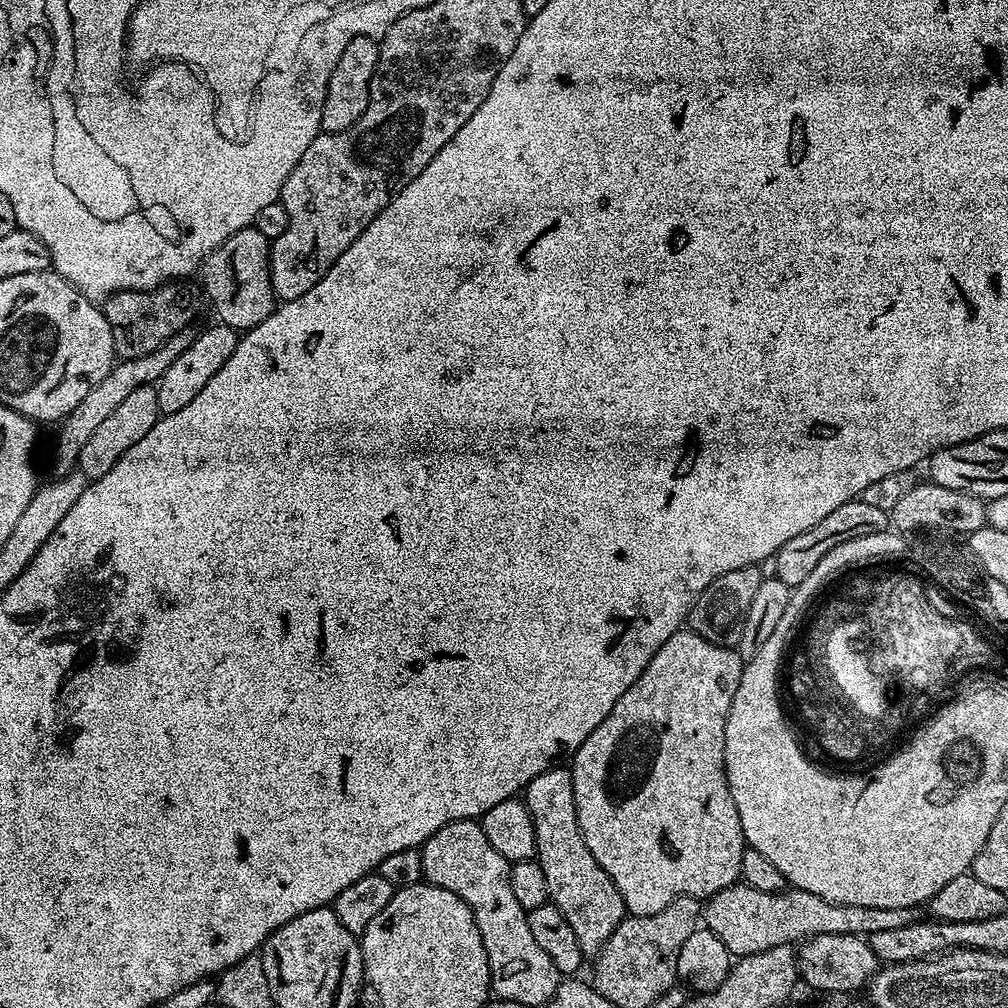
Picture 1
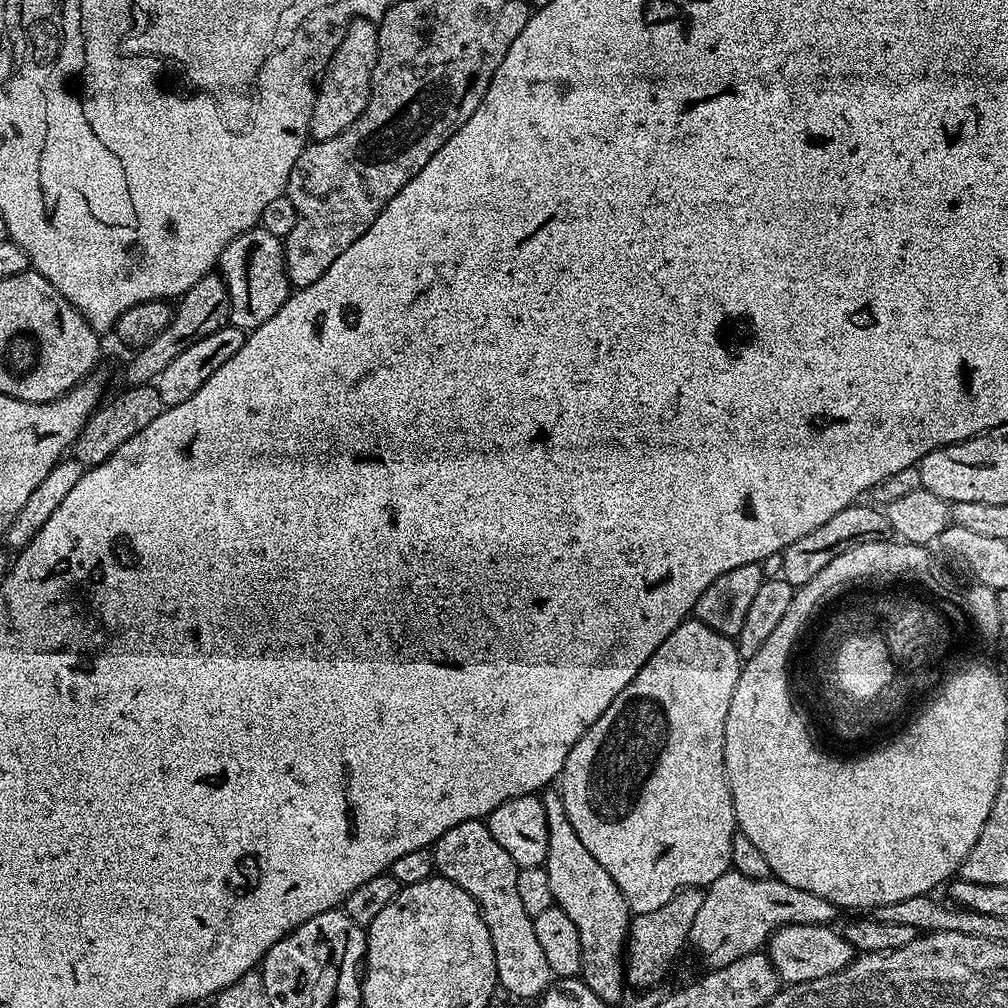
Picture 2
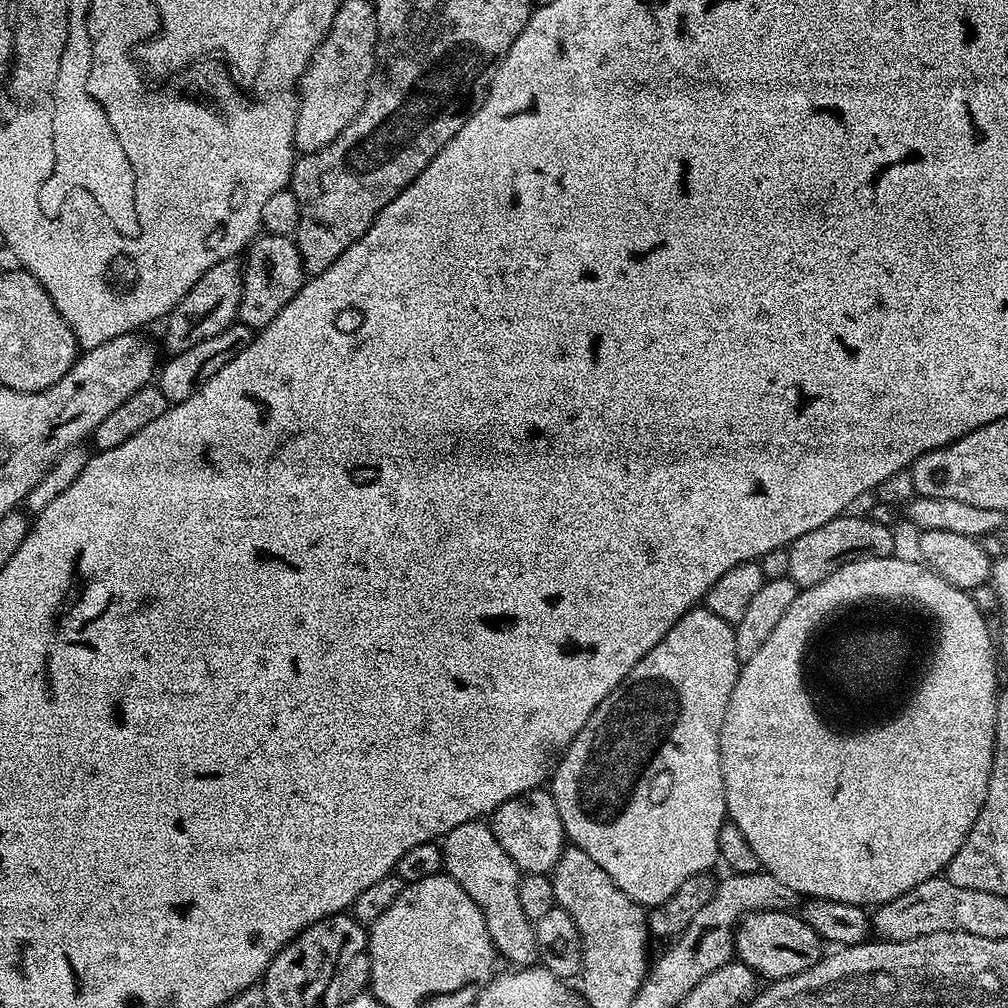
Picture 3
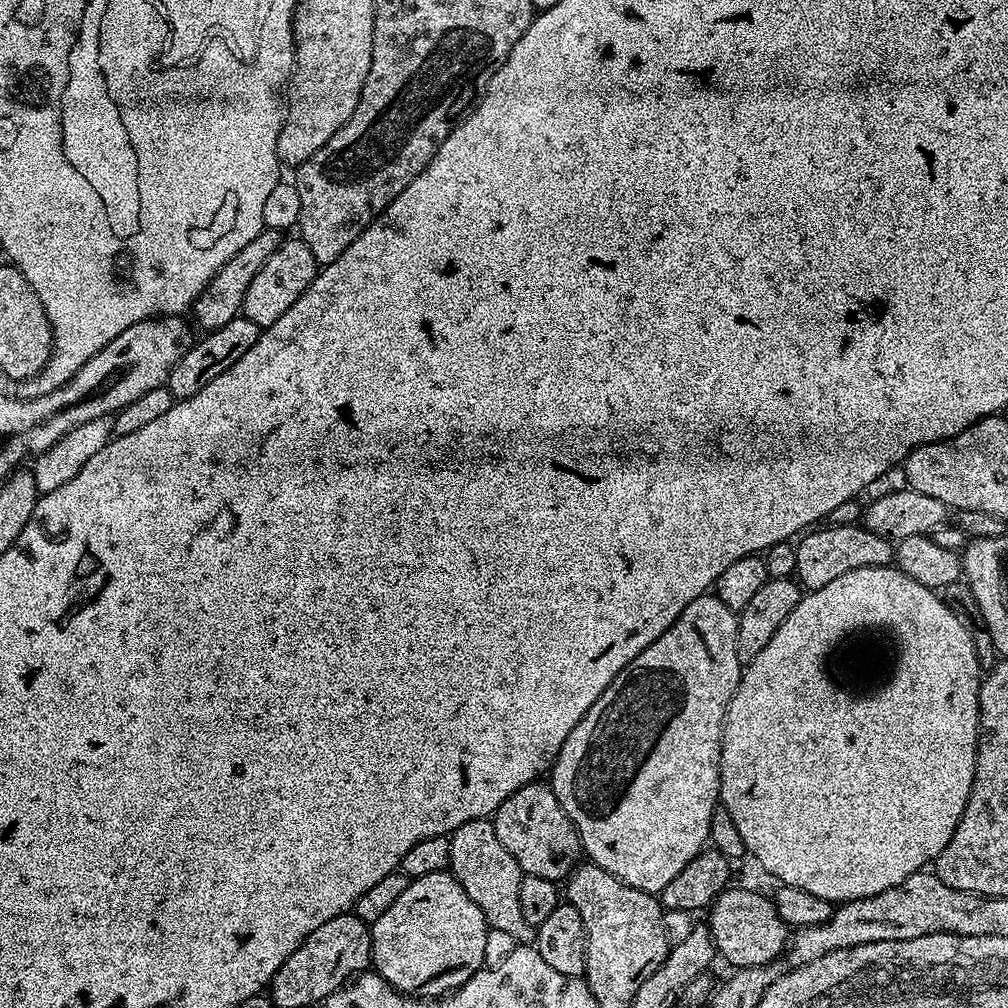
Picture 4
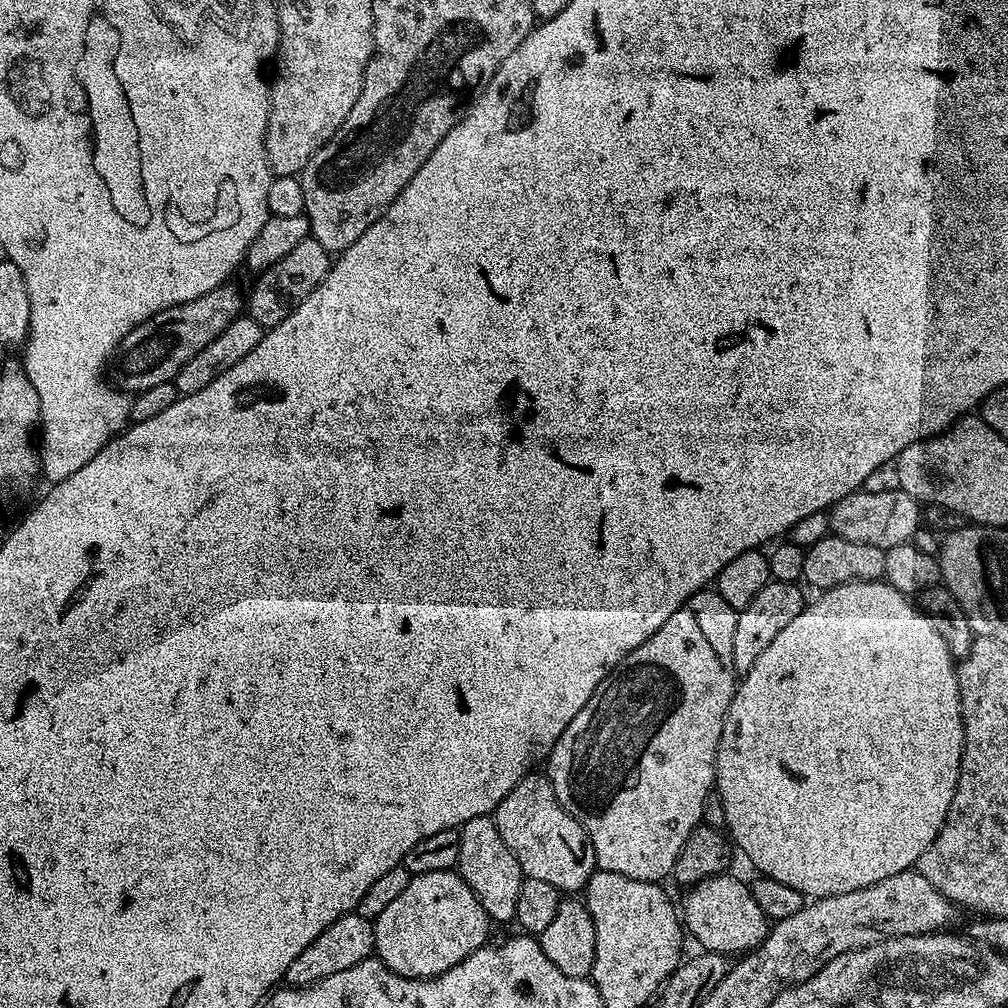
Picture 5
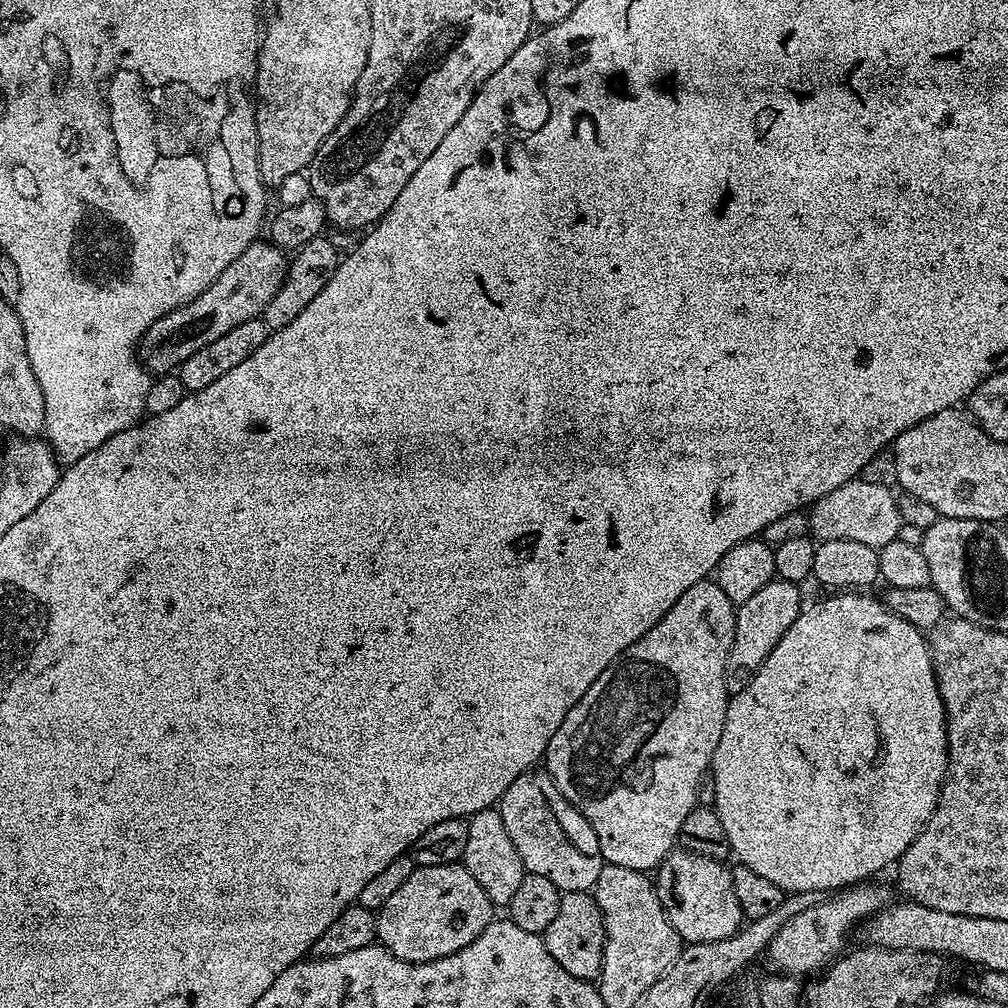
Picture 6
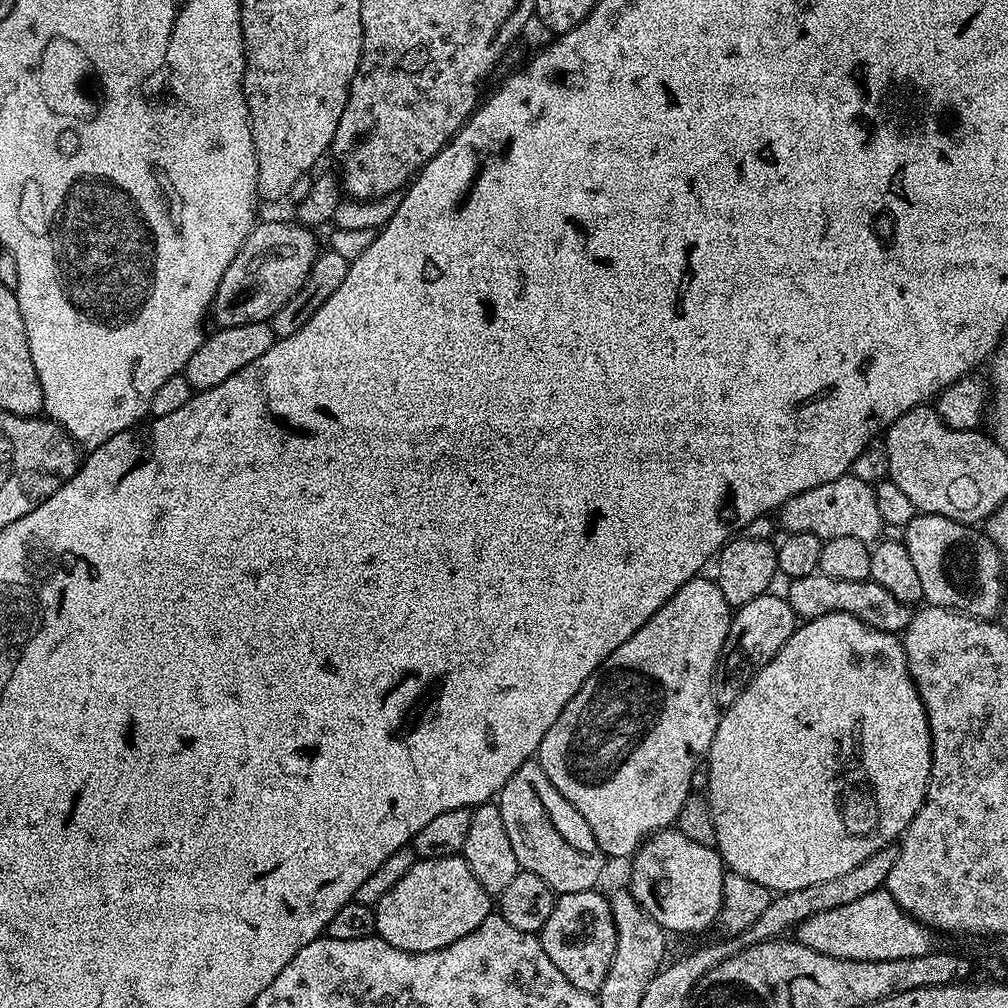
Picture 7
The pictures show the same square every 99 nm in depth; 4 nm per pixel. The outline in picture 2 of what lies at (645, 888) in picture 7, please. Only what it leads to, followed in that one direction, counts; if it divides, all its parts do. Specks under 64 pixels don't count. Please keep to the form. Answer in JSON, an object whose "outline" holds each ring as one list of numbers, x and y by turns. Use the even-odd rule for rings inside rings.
{"outline":[[783,924,777,932,773,932,766,945,766,954,785,985,826,978,854,959,854,949,847,938,834,929,826,924]]}

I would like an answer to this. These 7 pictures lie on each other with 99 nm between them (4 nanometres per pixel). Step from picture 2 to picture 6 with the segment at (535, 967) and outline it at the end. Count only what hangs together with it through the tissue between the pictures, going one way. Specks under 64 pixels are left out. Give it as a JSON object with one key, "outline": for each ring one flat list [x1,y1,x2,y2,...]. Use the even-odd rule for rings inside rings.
{"outline":[[491,807,467,817,466,823,468,833,463,866,470,870,470,874,474,874,478,886,486,890,486,898,490,898,493,906,507,906,526,873,514,842,510,842,510,834,506,834,506,822,502,822,499,811]]}

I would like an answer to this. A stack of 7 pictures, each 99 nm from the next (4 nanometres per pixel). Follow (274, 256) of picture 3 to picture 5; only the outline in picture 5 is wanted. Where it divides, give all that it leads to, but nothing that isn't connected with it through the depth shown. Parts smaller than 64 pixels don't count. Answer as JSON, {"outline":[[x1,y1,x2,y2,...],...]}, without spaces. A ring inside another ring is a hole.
{"outline":[[309,238,298,242,286,258,274,262,255,277,256,285,252,293,246,296,246,314,266,330,278,326,316,289,318,282,326,278,332,262,333,257,318,241]]}

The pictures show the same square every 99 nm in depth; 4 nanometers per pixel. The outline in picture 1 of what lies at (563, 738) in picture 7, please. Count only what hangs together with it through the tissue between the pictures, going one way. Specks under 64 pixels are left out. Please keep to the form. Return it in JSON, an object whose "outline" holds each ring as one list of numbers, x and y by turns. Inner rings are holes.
{"outline":[[691,630,675,632,666,642,662,642,662,650,650,658,646,670,614,702,614,710,606,714,602,726,578,746,578,750,570,757,570,771,574,782,574,802,576,803,576,821,582,830,582,838,594,854,598,866,610,874,614,886,624,899,624,907,633,916,649,916,658,914,671,900,677,896,694,896,707,898,724,888,731,888,741,879,743,854,746,849,744,835,742,834,742,822,738,818,738,810,734,806,734,798,728,789,728,779,724,769,724,735,726,734,726,718,730,714,730,702,734,702,734,690,738,690,738,682,742,678,742,670,745,661,740,659,740,653,736,648,723,648,714,642,706,642,698,633]]}

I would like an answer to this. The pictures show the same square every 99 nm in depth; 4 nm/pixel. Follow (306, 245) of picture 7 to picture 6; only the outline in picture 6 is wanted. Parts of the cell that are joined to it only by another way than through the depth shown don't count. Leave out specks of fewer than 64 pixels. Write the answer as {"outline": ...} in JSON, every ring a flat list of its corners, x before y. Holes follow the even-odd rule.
{"outline":[[271,242,252,244,198,298,188,304,175,308,170,314,158,318,147,328,140,338,138,359,145,369,152,374,168,374,179,369,190,354,198,354,202,346,210,346,210,342,222,338,234,326,242,326,242,322,263,317,264,308,278,294,284,277,288,271,288,260,285,249,276,247]]}

